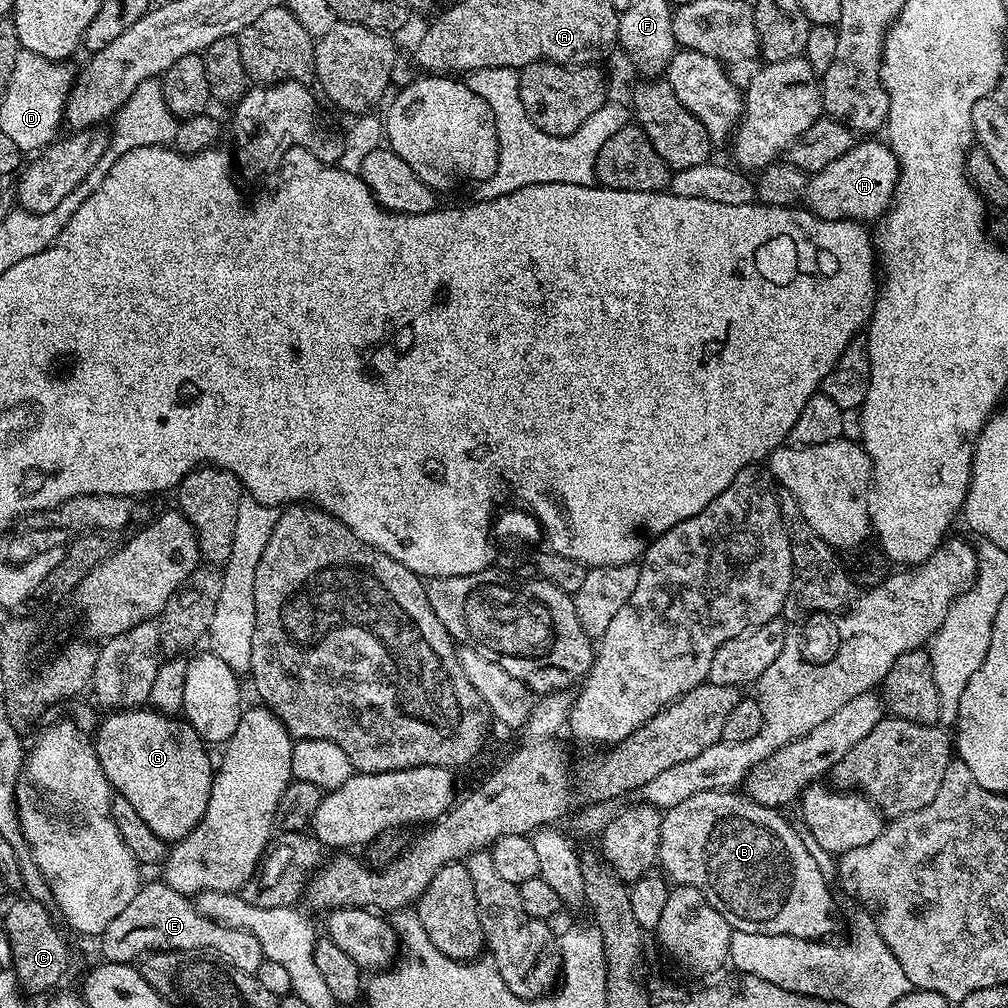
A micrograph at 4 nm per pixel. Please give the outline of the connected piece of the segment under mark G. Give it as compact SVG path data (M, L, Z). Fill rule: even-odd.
M148 706L112 710L105 716L108 717L99 721L94 733L94 743L96 757L113 793L126 798L126 802L134 806L134 811L140 815L142 822L146 822L146 826L150 826L150 830L154 830L158 838L165 842L177 842L186 838L198 826L210 799L214 760L208 757L209 749L205 741L200 739L200 735L187 720L166 716Z

